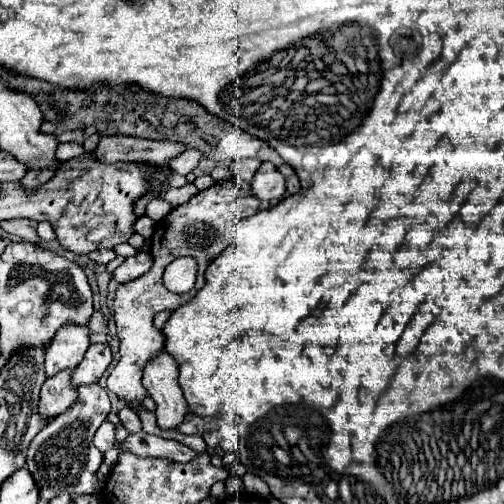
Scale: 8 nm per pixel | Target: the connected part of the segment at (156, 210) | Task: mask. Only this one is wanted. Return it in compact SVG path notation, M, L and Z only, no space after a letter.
M151 200L149 204L147 204L147 216L151 218L151 220L155 220L155 222L159 222L159 220L163 220L167 214L169 214L169 210L173 210L173 206L169 204L169 202L165 202L165 200Z

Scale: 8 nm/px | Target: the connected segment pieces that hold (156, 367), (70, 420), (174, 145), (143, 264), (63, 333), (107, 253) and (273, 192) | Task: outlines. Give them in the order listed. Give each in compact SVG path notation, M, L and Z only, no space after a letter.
M163 352L145 366L143 384L157 402L157 426L163 430L177 428L185 420L187 400L177 382L177 362Z
M97 382L85 384L79 388L79 398L75 404L59 414L55 420L51 420L29 444L27 450L27 470L33 476L39 494L45 494L45 500L49 502L57 494L67 492L67 486L71 486L73 496L75 494L93 494L95 472L103 460L103 454L93 444L93 434L101 426L101 422L109 414L109 396L105 388Z
M113 134L99 140L99 146L95 148L95 156L101 162L147 162L155 166L167 168L169 162L183 154L189 146L181 142L169 142L169 140L147 140L137 136L123 136Z
M137 252L135 256L127 258L115 272L113 272L113 278L121 284L125 282L131 282L139 276L143 276L145 272L149 272L149 268L153 266L153 258L149 252Z
M65 324L61 330L57 330L55 338L51 340L45 356L45 372L47 376L57 374L61 368L75 368L87 348L91 346L89 340L89 326L87 324Z
M93 250L93 252L89 252L87 254L93 262L97 262L97 264L107 264L107 262L111 262L113 258L115 258L115 252L113 250Z
M263 162L251 180L251 190L259 200L273 200L285 194L285 176L271 162Z

